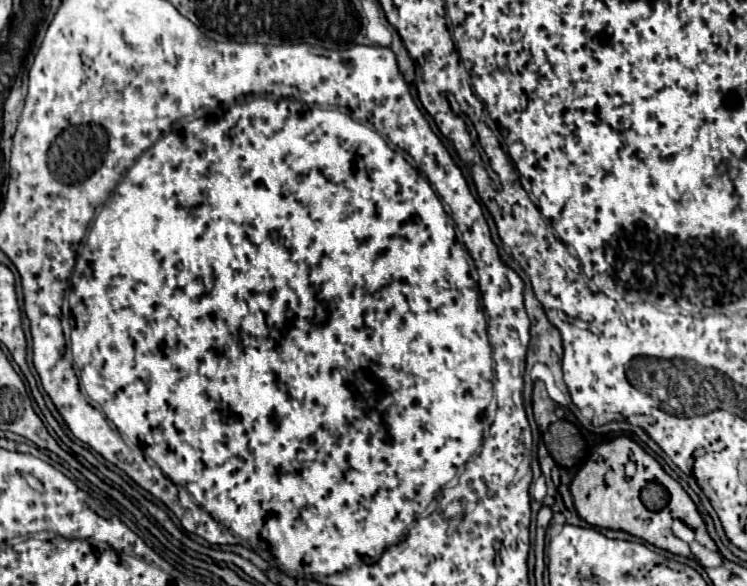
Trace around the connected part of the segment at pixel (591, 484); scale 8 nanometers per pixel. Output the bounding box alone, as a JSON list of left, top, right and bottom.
[571,436,711,558]

